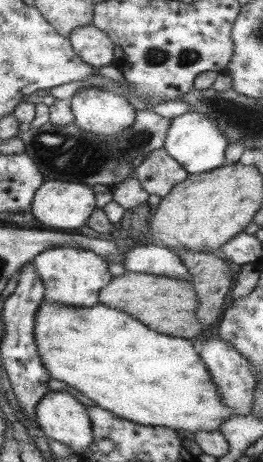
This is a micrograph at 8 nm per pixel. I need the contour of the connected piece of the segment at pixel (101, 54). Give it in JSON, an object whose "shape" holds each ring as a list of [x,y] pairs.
{"shape":[[[92,24],[74,27],[68,33],[72,50],[81,58],[83,63],[96,69],[108,65],[113,60],[114,43]]]}

